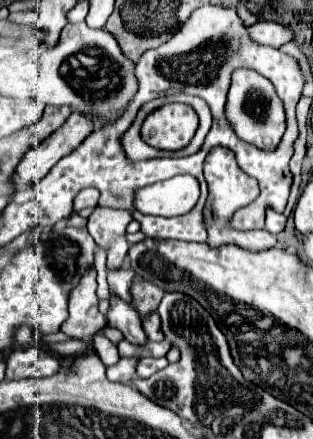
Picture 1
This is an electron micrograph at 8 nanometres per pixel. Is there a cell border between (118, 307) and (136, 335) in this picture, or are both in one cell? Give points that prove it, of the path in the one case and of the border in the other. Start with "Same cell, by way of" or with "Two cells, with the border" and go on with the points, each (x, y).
Same cell, by way of (135, 323)

